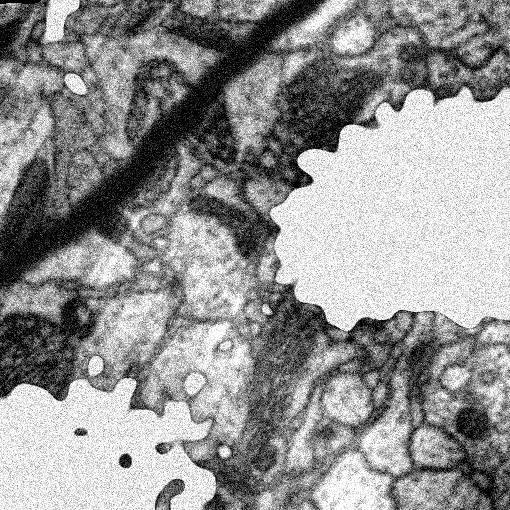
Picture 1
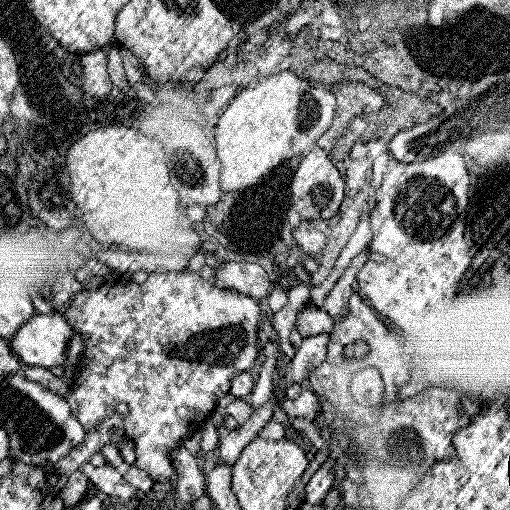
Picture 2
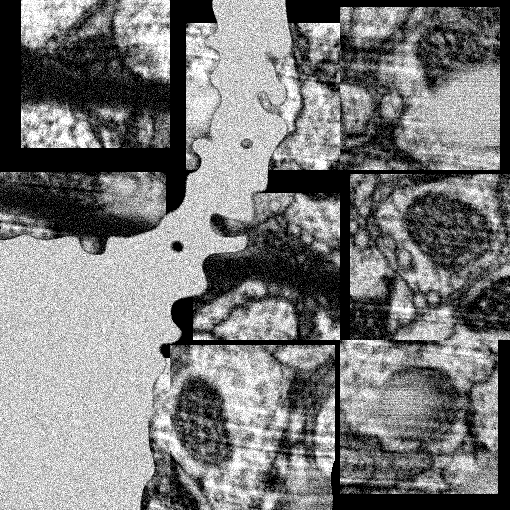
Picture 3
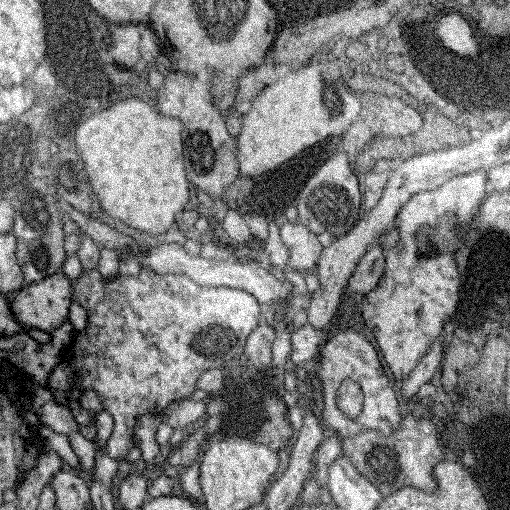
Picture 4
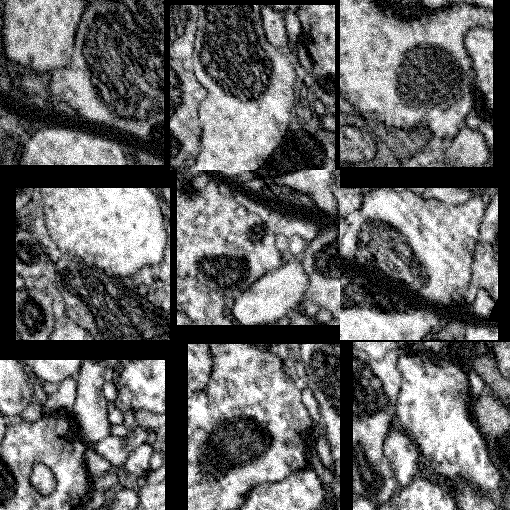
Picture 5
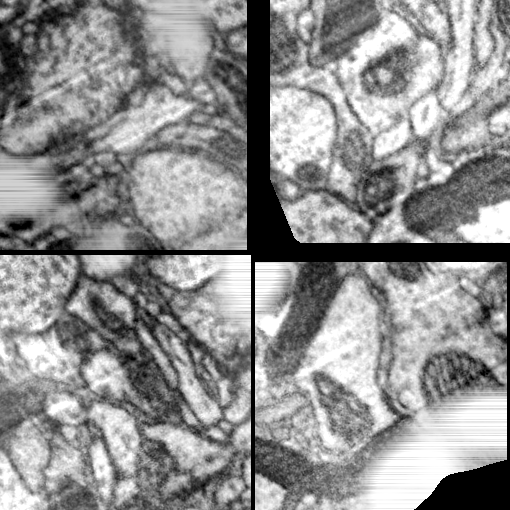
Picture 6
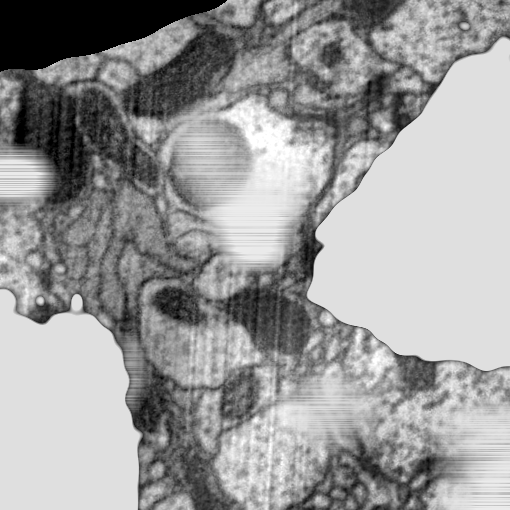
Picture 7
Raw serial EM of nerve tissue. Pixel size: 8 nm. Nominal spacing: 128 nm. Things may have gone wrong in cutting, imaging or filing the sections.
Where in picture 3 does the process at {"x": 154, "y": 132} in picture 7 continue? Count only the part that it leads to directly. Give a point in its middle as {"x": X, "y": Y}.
{"x": 464, "y": 470}

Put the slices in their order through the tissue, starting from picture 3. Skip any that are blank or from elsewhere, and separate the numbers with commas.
3, 5, 1, 6, 4, 2, 7

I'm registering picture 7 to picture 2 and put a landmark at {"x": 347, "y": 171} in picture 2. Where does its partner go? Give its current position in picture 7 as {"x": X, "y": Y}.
{"x": 198, "y": 246}

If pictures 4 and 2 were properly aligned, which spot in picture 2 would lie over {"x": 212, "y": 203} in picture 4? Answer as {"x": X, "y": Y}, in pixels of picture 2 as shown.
{"x": 205, "y": 210}

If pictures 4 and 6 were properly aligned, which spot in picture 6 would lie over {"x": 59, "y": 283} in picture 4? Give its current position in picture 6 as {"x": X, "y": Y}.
{"x": 193, "y": 60}

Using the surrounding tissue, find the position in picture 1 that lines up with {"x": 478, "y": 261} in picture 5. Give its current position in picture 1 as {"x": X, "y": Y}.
{"x": 137, "y": 20}

